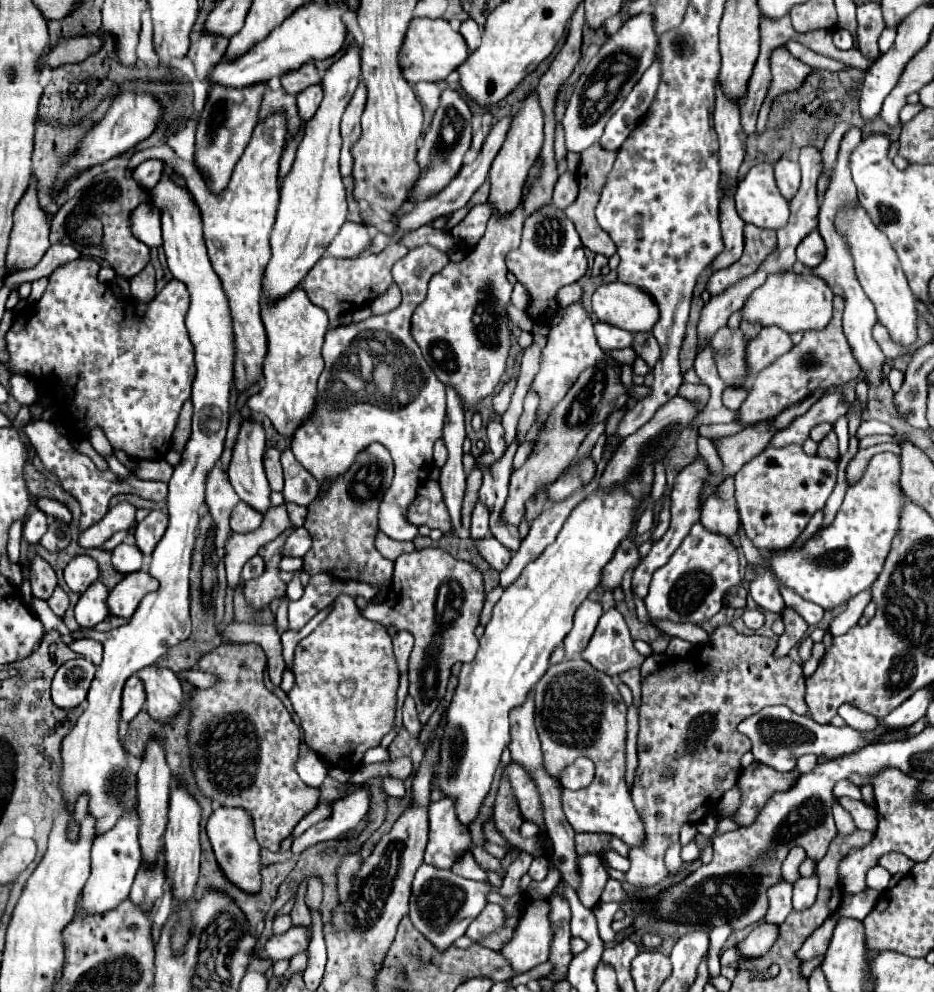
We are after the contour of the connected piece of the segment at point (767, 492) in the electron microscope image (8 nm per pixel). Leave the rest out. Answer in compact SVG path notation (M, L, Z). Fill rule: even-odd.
M802 446L766 448L734 476L734 498L746 536L758 550L788 548L798 540L816 510L822 510L834 490L838 464L830 458L808 456Z

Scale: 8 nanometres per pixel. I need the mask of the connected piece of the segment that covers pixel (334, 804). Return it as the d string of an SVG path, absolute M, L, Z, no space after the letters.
M362 788L358 792L352 792L346 798L328 802L328 806L332 810L330 818L318 822L316 826L308 828L302 836L298 836L292 842L292 856L296 858L304 848L308 848L316 842L340 838L348 830L356 828L360 824L360 820L366 816L368 804L370 804L370 794L368 794L366 788Z

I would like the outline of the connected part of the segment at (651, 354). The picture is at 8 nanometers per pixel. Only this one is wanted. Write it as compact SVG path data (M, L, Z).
M650 332L638 334L638 336L634 338L632 348L636 350L638 356L642 356L642 358L646 360L646 364L648 364L650 368L654 368L654 364L656 364L658 358L660 358L660 346L658 346L656 338L654 338Z

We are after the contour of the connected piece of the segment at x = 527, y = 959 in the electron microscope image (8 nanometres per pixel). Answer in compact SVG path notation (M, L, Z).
M526 900L512 938L498 950L498 954L504 954L510 962L514 976L548 960L552 938L548 912L550 908L546 900Z

